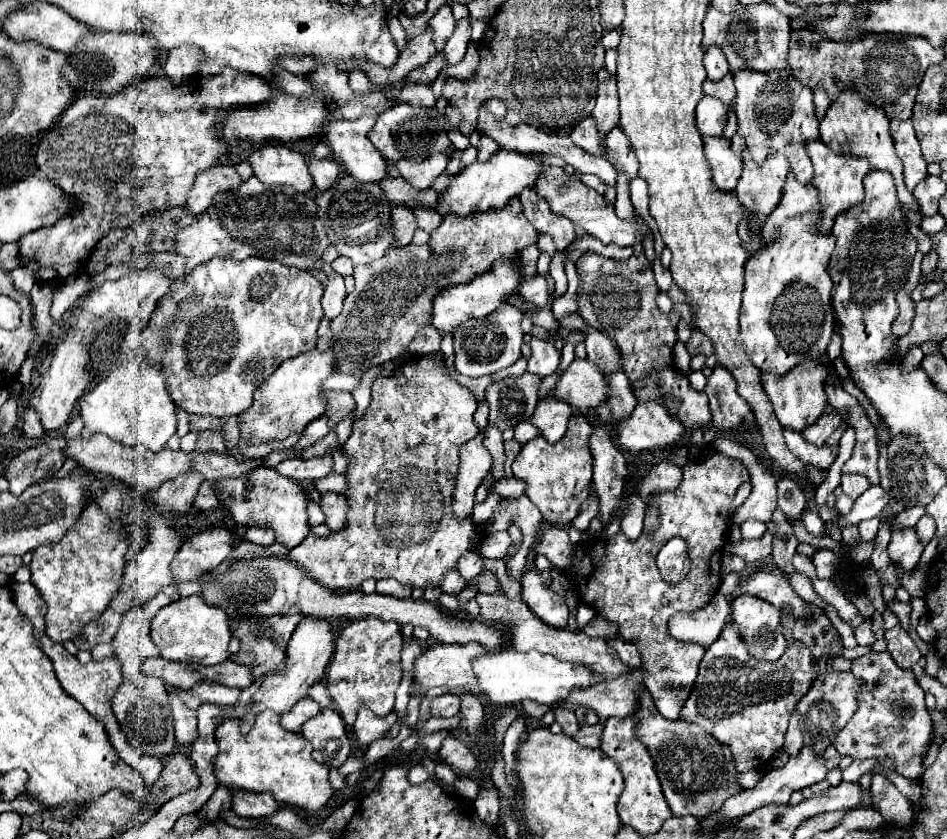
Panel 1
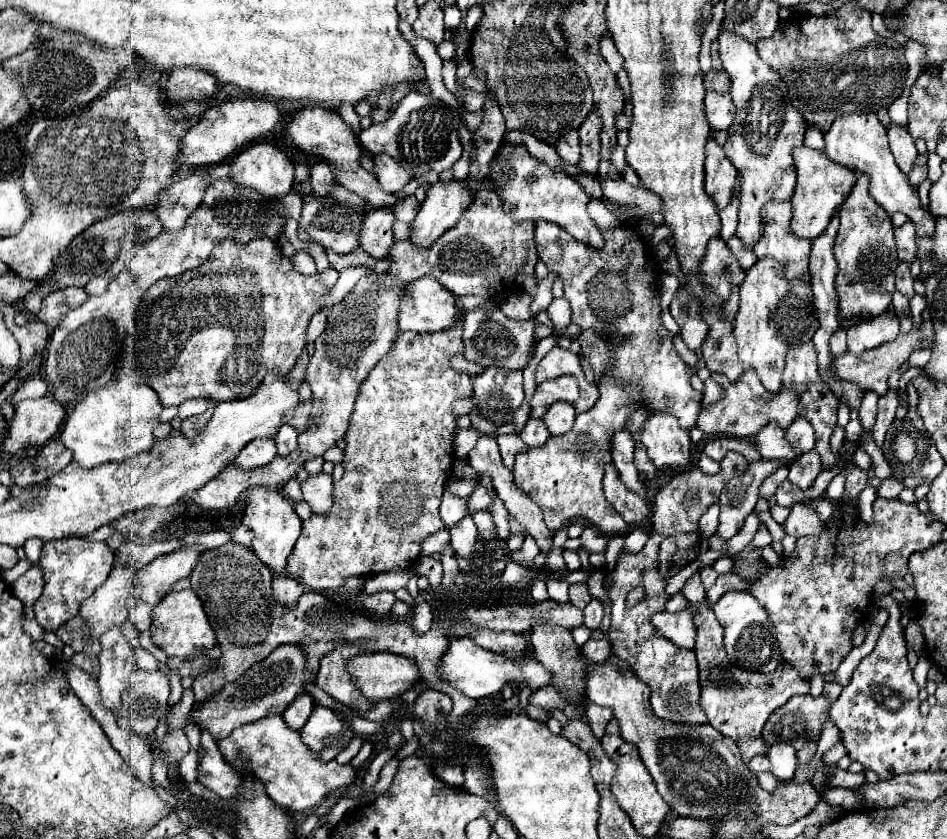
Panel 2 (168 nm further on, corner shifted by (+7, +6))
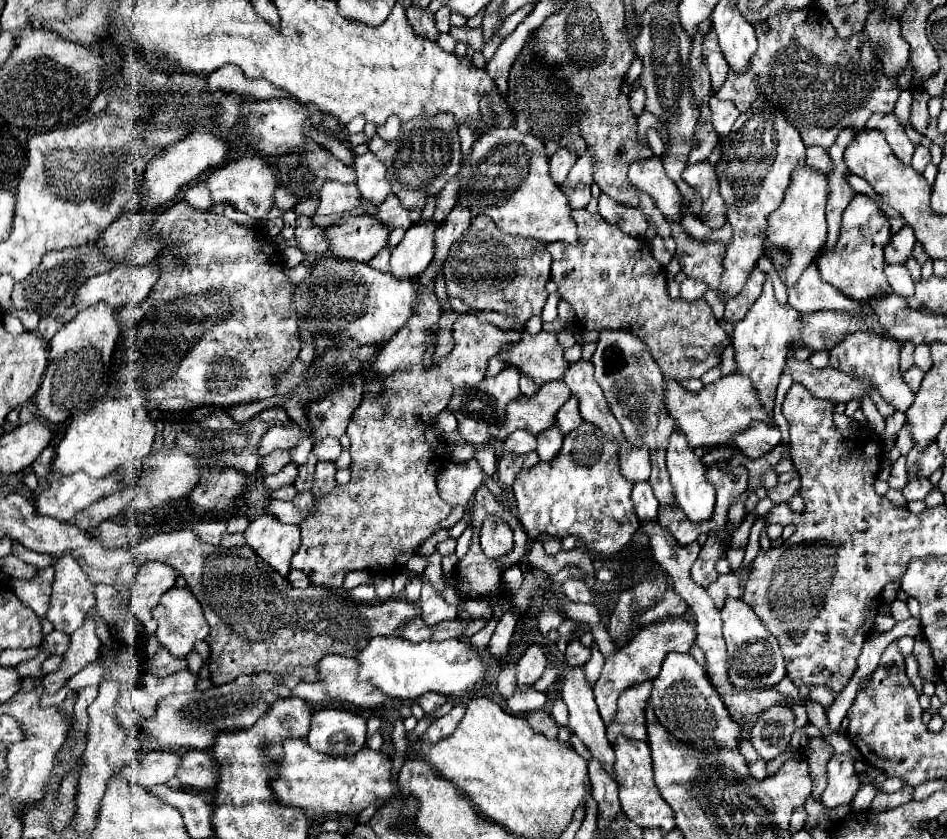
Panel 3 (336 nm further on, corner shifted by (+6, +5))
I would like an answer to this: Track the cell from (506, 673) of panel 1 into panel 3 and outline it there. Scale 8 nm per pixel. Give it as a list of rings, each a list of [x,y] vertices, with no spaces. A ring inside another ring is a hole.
[[[375,637],[355,659],[359,663],[359,681],[369,681],[387,697],[397,699],[415,701],[429,691],[461,699],[485,681],[483,657],[463,639],[411,643],[397,637]]]

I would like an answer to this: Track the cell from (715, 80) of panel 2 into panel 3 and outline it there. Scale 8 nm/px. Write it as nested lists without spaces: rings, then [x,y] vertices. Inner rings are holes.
[[[815,5],[779,11],[763,23],[755,25],[759,47],[753,53],[747,73],[729,69],[723,87],[715,93],[721,101],[733,101],[745,113],[759,99],[759,91],[781,107],[785,119],[795,123],[805,147],[819,145],[829,149],[839,131],[847,125],[863,129],[873,113],[891,113],[899,99],[899,87],[881,75],[879,61],[869,47],[867,35],[861,31],[851,39],[841,39],[823,11]],[[827,69],[827,85],[825,85]]]

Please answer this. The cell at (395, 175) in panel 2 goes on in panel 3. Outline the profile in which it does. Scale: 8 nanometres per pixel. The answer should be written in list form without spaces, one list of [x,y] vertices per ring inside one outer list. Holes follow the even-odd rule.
[[[369,151],[365,155],[357,155],[353,159],[355,175],[357,175],[357,187],[363,195],[363,199],[373,201],[375,205],[381,205],[385,197],[391,193],[391,185],[387,181],[387,169],[385,165]]]

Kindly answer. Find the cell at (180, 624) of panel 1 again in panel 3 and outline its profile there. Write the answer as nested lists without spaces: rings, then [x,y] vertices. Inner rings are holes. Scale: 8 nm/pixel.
[[[171,587],[159,601],[159,605],[153,609],[153,619],[159,623],[157,629],[157,639],[163,643],[163,647],[167,647],[175,657],[185,657],[195,641],[201,641],[209,635],[209,623],[205,621],[203,609],[199,605],[199,601],[193,597],[193,593],[189,593],[187,587],[177,589]]]

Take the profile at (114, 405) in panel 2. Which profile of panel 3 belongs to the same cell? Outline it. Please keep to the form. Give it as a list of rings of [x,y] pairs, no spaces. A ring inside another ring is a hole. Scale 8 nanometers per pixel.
[[[127,397],[127,399],[103,399],[87,413],[79,413],[73,417],[73,423],[67,427],[65,437],[57,447],[57,455],[53,459],[53,475],[71,475],[75,471],[85,471],[91,477],[105,477],[115,473],[117,469],[125,469],[125,473],[141,473],[143,459],[151,453],[155,441],[155,427],[145,411],[145,399],[141,397]]]

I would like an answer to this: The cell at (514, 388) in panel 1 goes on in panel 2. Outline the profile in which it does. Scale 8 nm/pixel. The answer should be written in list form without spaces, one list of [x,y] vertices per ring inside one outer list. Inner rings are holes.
[[[490,366],[486,368],[480,376],[476,376],[474,380],[474,408],[470,412],[472,418],[472,426],[478,428],[478,432],[482,434],[490,434],[494,436],[496,430],[504,424],[508,424],[514,416],[514,412],[520,408],[524,400],[524,390],[522,390],[522,372],[508,372],[508,368],[500,368],[500,366]]]

